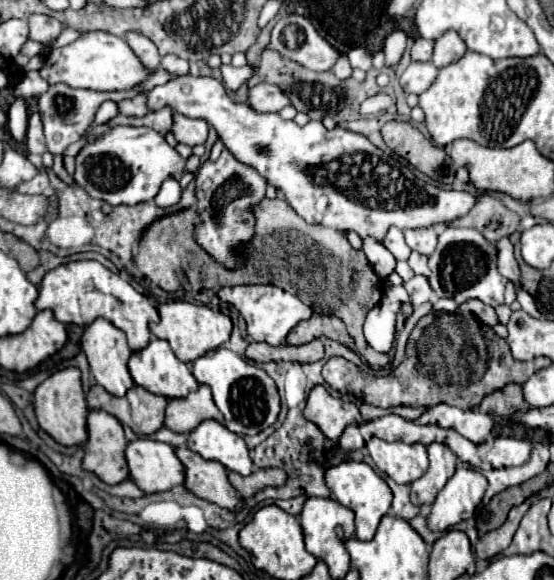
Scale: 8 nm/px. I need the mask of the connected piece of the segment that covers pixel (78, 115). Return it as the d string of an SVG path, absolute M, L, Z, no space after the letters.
M63 83L59 85L51 85L47 93L43 93L39 97L39 113L41 113L41 121L43 121L43 127L45 127L45 141L47 141L47 149L57 155L57 153L65 153L65 149L79 141L85 131L93 125L93 117L99 109L99 105L107 99L111 101L119 101L119 99L129 99L133 97L135 93L139 91L137 89L131 89L131 91L111 91L111 93L97 93L97 91L87 91L87 89L73 89L73 87L67 87Z

